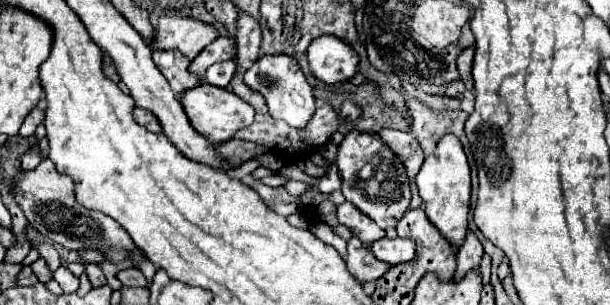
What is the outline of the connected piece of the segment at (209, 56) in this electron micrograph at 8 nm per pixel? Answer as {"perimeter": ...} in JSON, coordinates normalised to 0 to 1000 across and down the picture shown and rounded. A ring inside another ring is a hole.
{"perimeter":[[[361,118],[348,144],[341,144],[341,157],[334,157],[334,170],[328,170],[328,184],[321,184],[321,197],[315,197],[311,223],[321,243],[334,243],[341,230],[341,216],[348,216],[354,203],[367,203],[367,197],[384,197],[384,190],[387,190],[384,131]]]}

